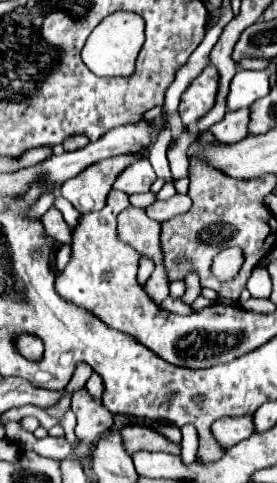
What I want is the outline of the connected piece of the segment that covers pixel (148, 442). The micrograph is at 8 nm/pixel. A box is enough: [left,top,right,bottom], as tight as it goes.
[124,424,180,456]

